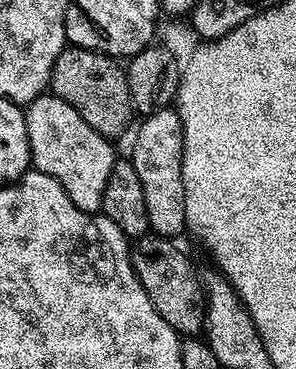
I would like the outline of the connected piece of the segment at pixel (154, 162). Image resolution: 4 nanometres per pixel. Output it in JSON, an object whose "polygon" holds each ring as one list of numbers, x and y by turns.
{"polygon":[[168,107,157,111,156,113,148,113,142,118,143,121,134,130,135,142,131,145,131,153,129,153,129,160,133,163,133,167,137,167,137,175,141,178,141,187,145,187,145,211,149,215,149,230,157,237,170,237,172,239,178,238,178,233,181,234,187,228,187,220,185,219,185,183,183,182,183,128,181,127,181,119,178,112,174,108]]}

